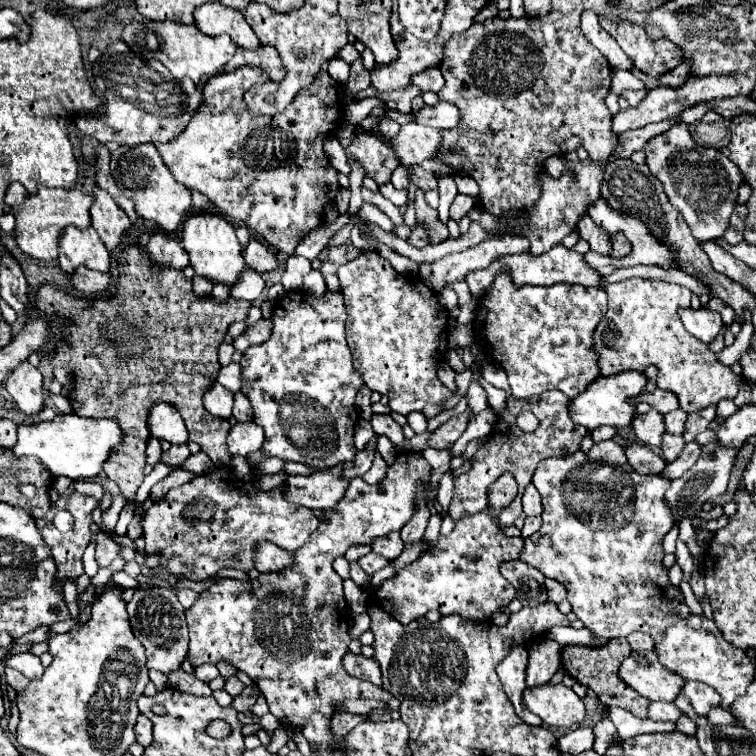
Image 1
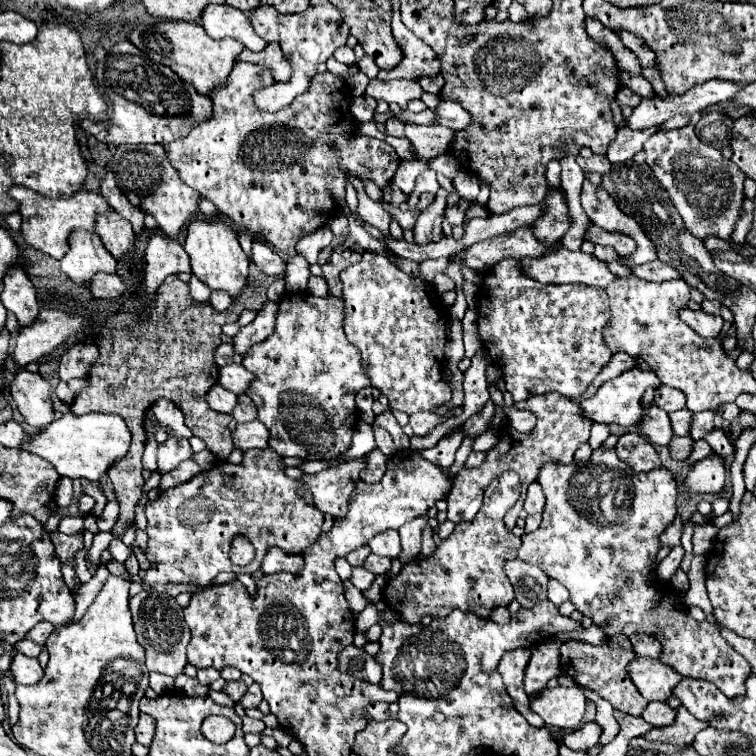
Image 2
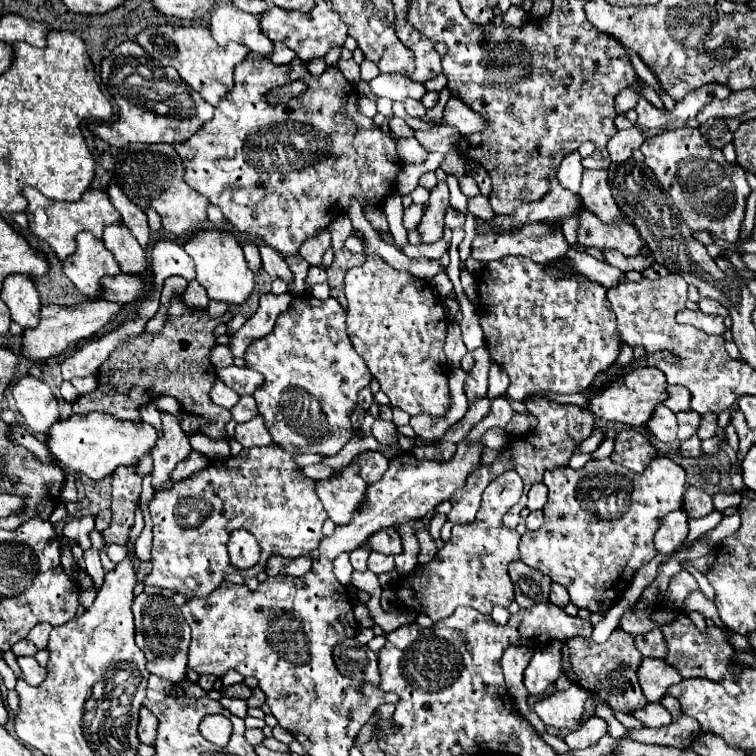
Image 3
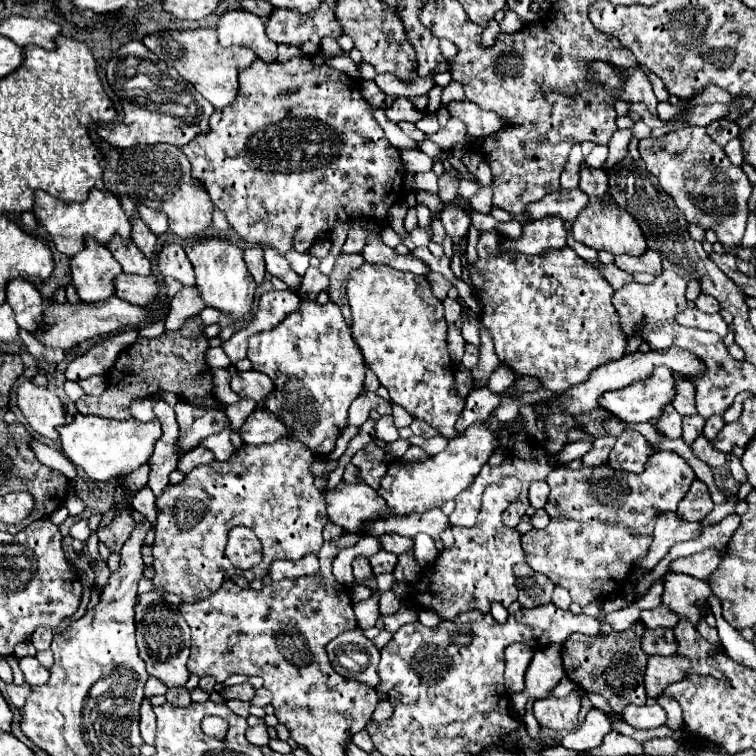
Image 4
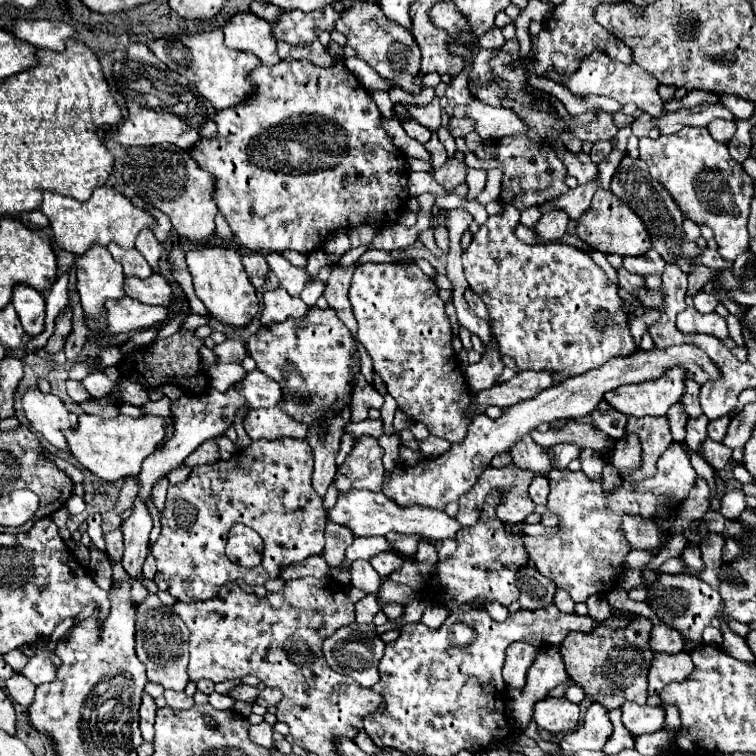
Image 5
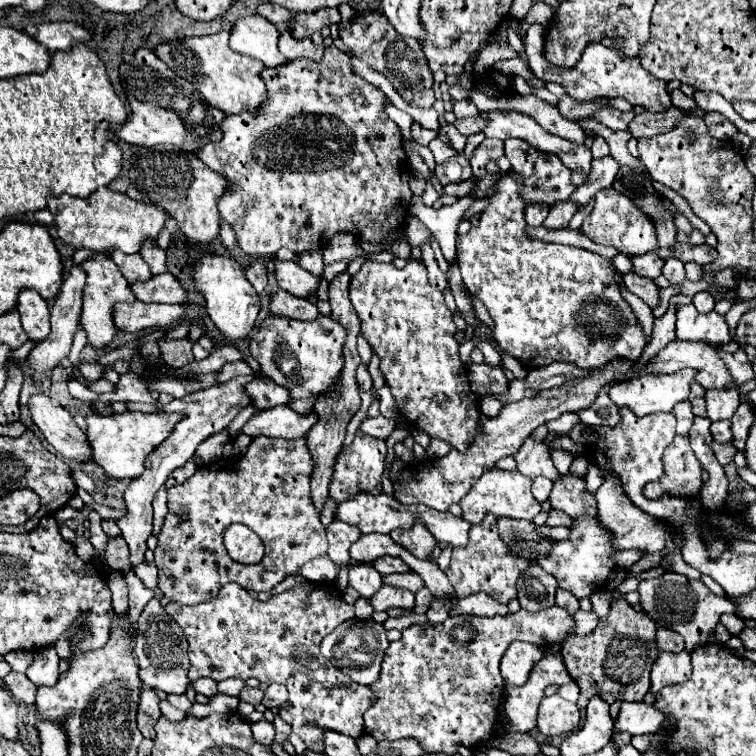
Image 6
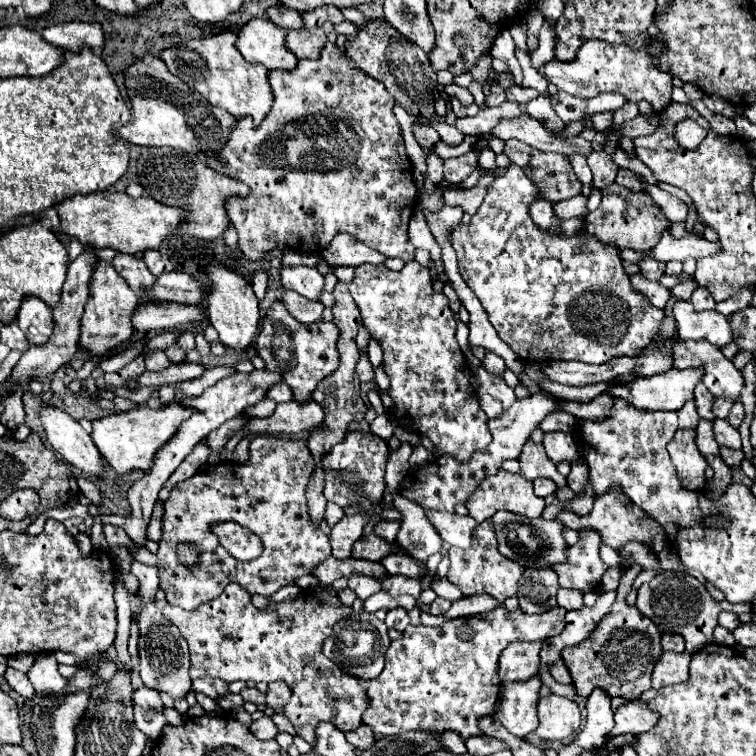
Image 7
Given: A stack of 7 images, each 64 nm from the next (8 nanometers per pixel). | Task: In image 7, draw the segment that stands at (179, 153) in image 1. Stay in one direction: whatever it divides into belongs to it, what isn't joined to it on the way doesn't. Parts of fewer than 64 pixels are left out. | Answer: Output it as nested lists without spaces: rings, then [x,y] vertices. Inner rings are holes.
[[[328,42],[320,56],[316,60],[300,60],[292,72],[272,70],[268,80],[274,92],[274,104],[264,122],[254,128],[252,122],[238,120],[228,144],[220,152],[206,152],[206,164],[210,168],[250,186],[246,198],[226,200],[230,222],[240,236],[238,246],[248,260],[260,260],[268,250],[284,246],[296,252],[322,254],[336,234],[346,232],[386,258],[410,262],[416,248],[408,242],[408,222],[416,210],[418,186],[406,154],[402,128],[392,126],[392,122],[396,124],[396,116],[388,108],[388,98],[354,98],[354,68],[340,64],[336,44]],[[392,136],[394,140],[400,136],[398,146],[390,144]],[[214,154],[228,164],[224,170],[212,158]]]

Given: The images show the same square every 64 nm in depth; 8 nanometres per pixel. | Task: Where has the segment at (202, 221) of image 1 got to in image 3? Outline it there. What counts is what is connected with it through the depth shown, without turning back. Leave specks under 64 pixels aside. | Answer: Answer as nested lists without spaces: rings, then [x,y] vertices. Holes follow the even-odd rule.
[[[202,230],[186,242],[184,250],[196,264],[196,280],[204,286],[210,300],[226,302],[226,304],[244,304],[254,292],[254,272],[248,268],[244,260],[242,246],[232,234],[218,230]]]

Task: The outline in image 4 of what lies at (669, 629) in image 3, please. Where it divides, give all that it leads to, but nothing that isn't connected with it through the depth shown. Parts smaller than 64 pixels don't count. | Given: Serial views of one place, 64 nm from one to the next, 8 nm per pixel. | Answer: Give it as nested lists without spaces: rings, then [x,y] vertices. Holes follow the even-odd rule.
[[[688,620],[678,622],[674,626],[674,632],[676,632],[676,640],[678,640],[678,654],[684,654],[692,660],[692,668],[690,668],[692,674],[710,674],[710,676],[718,676],[718,678],[722,676],[718,670],[708,668],[708,664],[706,664],[706,658],[710,654],[720,652],[718,646],[712,646],[710,642],[706,642]]]

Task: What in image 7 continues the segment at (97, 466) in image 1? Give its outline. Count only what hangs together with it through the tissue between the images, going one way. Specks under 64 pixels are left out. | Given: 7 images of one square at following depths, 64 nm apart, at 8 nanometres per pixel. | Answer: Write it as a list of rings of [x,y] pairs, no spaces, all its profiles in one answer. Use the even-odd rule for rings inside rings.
[[[172,402],[166,404],[158,410],[152,410],[148,406],[142,408],[134,408],[130,412],[120,412],[120,414],[112,414],[100,420],[92,422],[92,440],[96,444],[96,448],[100,450],[102,458],[120,474],[130,472],[134,468],[140,470],[148,470],[152,466],[154,454],[178,432],[178,426],[188,420],[188,416],[192,416],[192,412],[196,412],[196,408],[188,408],[180,402]]]

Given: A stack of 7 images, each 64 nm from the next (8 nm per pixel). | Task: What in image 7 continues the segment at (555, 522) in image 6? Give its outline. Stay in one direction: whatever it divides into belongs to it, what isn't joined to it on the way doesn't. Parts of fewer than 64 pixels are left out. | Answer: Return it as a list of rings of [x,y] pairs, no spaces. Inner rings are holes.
[[[612,486],[604,496],[596,498],[594,508],[592,508],[590,514],[578,516],[578,514],[574,514],[574,512],[560,512],[560,514],[556,516],[556,520],[568,524],[568,528],[578,530],[578,532],[580,532],[580,528],[592,528],[592,530],[596,530],[596,532],[600,534],[602,542],[608,544],[608,546],[612,546],[612,548],[620,548],[620,546],[622,546],[624,542],[628,542],[628,540],[646,542],[646,544],[652,546],[654,552],[662,552],[662,548],[666,546],[666,534],[664,534],[664,530],[660,528],[660,524],[658,524],[656,520],[652,520],[652,518],[650,518],[644,510],[640,510],[636,504],[632,504],[632,502],[622,494],[622,490],[620,490],[618,486]]]

